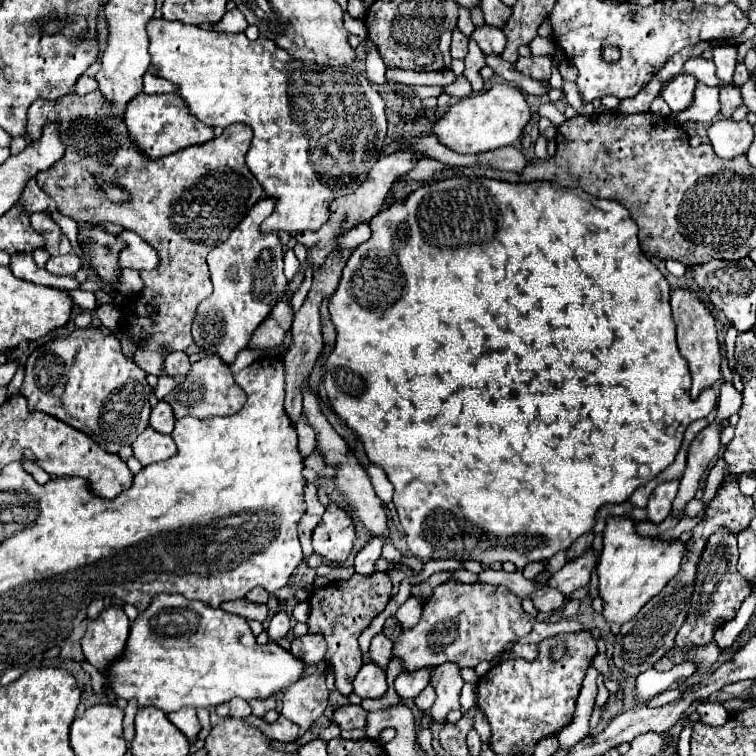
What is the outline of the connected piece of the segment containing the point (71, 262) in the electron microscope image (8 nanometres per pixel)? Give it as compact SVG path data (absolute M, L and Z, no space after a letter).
M72 253L50 257L46 263L46 271L54 275L74 275L78 269L80 269L80 259Z

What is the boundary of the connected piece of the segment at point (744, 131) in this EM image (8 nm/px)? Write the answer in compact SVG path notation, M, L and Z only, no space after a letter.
M722 119L708 127L708 139L720 159L734 159L748 151L754 139L754 131L746 119Z

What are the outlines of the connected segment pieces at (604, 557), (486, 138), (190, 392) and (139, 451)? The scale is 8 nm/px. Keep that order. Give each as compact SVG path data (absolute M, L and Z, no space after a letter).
M608 517L604 531L604 549L598 563L600 597L604 601L604 617L608 623L630 621L664 585L678 573L686 543L676 539L664 541L660 537L642 537L636 533L636 521L622 517Z
M498 83L484 93L474 93L450 105L450 109L436 121L432 131L440 143L456 153L486 153L518 143L530 117L530 105L524 93L510 83Z
M206 355L200 361L196 361L186 377L174 375L174 377L160 377L156 385L156 397L158 401L166 401L172 409L176 419L180 417L198 417L198 419L208 419L216 415L232 415L242 409L246 401L246 393L234 383L230 365L224 363L218 355Z
M150 425L138 435L138 439L132 443L134 457L142 463L156 463L156 461L166 461L176 453L176 445L170 435L156 433Z

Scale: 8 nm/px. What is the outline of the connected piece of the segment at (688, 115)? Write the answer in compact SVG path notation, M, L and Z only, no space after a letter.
M698 83L696 85L696 97L692 103L692 109L686 109L684 113L678 113L678 121L702 121L708 123L720 113L720 101L718 101L718 87L708 87Z

